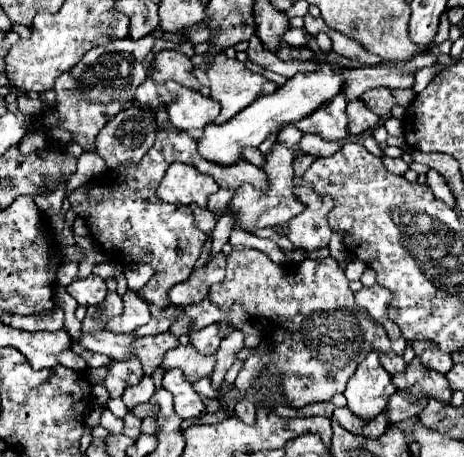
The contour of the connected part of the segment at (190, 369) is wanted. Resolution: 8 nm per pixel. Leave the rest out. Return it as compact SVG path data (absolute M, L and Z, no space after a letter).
M177 346L165 354L161 366L165 370L181 368L187 374L187 380L195 382L213 372L215 356L203 356L193 346Z

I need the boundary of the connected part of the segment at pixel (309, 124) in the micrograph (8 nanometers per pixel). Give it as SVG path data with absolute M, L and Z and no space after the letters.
M337 94L323 110L317 110L317 114L311 114L311 118L303 118L303 122L297 122L295 126L301 132L307 134L319 134L327 140L339 140L345 138L347 132L347 114L345 114L347 100L343 94Z

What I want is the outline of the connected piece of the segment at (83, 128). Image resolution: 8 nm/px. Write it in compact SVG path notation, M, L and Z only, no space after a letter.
M147 34L137 42L129 38L107 42L105 46L89 50L79 64L75 64L55 80L55 108L59 114L63 114L65 126L73 134L73 142L77 142L83 152L95 154L95 136L99 134L99 130L121 112L123 104L135 98L135 88L147 78L143 60L153 54L157 40L163 38Z

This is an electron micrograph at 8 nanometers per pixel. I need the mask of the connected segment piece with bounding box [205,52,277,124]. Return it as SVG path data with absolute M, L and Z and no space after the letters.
M221 52L219 56L215 56L215 62L205 70L209 82L211 82L211 98L219 100L221 104L221 112L215 118L215 124L223 124L227 120L231 120L237 112L241 112L243 108L247 108L255 98L265 96L265 94L273 94L277 90L277 84L269 82L265 76L251 72L249 68L245 68L243 62L229 58L225 52Z

